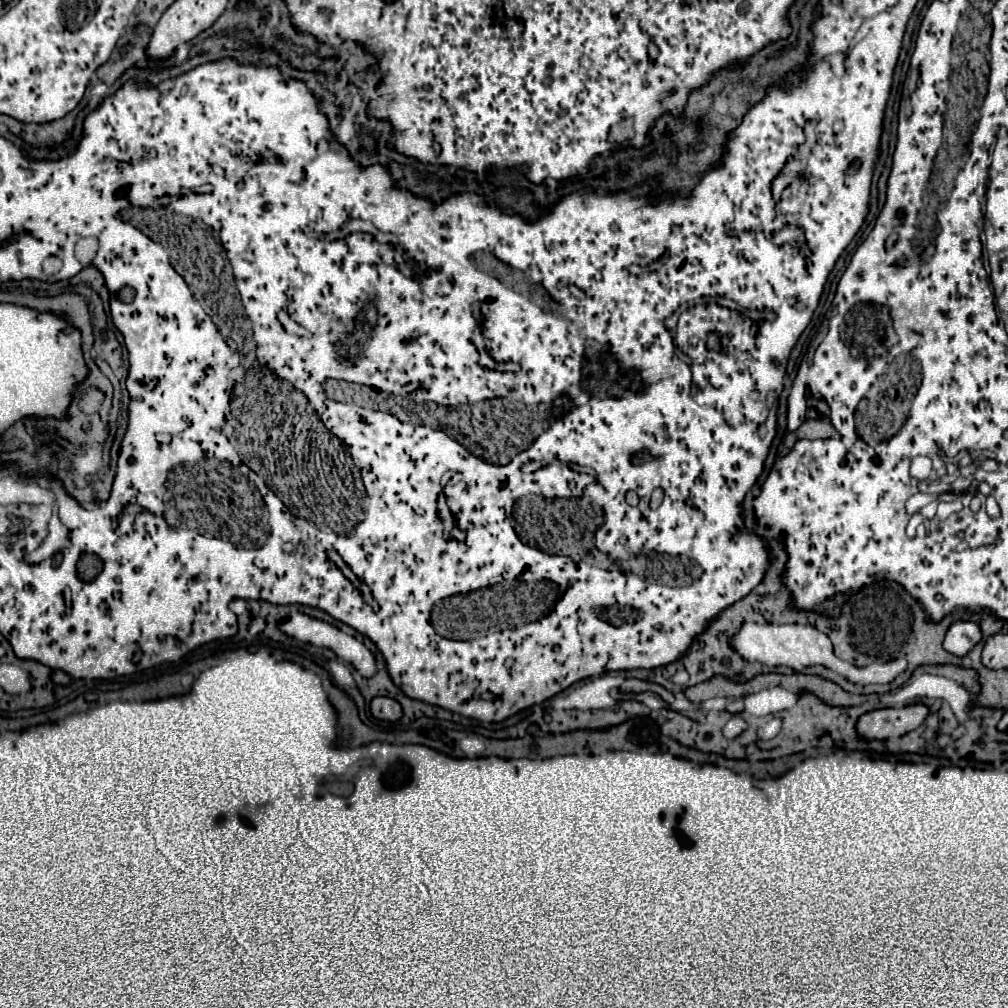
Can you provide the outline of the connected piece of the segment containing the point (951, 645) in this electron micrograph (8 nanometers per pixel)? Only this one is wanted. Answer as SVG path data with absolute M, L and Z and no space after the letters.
M956 621L944 639L944 649L956 657L964 657L972 651L976 643L982 641L982 633L972 621Z

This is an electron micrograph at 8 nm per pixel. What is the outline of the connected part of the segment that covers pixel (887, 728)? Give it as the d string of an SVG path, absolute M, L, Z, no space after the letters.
M910 705L910 707L892 707L892 709L876 709L864 713L858 723L856 731L860 739L872 741L886 741L894 737L902 737L924 723L928 717L928 709L924 705Z

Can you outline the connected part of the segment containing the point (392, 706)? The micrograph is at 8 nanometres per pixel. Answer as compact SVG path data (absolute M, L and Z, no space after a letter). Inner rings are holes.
M374 697L370 701L370 711L382 721L398 721L402 717L402 705L390 697Z

